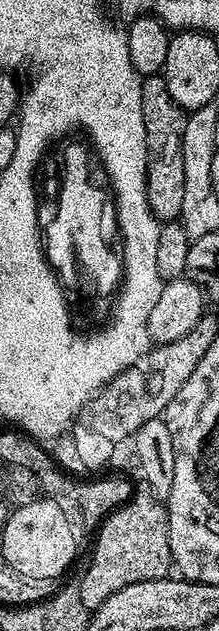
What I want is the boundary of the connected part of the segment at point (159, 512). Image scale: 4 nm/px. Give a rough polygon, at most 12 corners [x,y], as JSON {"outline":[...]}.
{"outline":[[136,490],[97,528],[77,583],[96,609],[172,574],[167,508]]}

